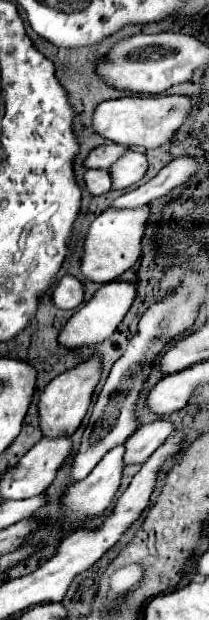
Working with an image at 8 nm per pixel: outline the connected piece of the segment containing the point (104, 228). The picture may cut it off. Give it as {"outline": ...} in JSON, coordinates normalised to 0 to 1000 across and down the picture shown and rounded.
{"outline":[[[675,332],[646,339],[550,339],[512,335],[455,358],[426,365],[397,394],[388,413],[388,439],[407,448],[464,458],[512,458],[560,452],[608,432],[646,426],[675,410],[675,384],[694,377],[713,355],[713,332]]]}

